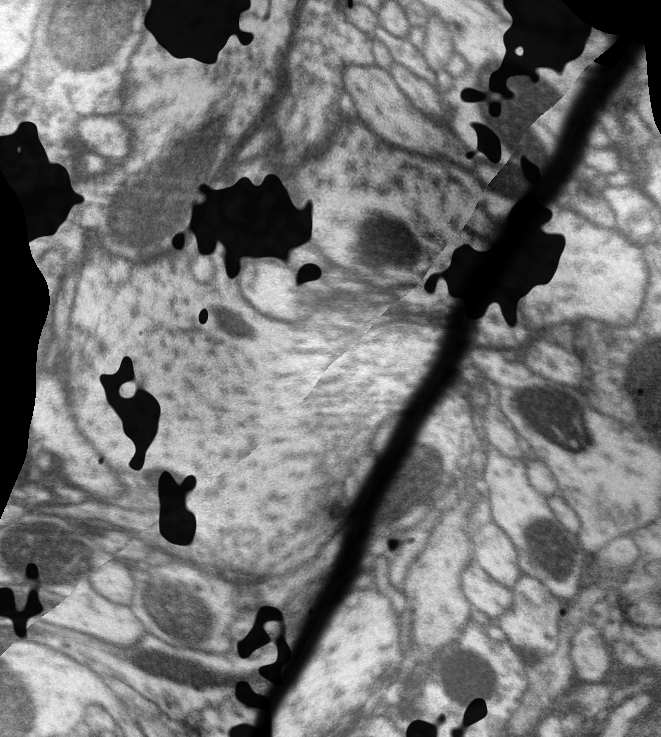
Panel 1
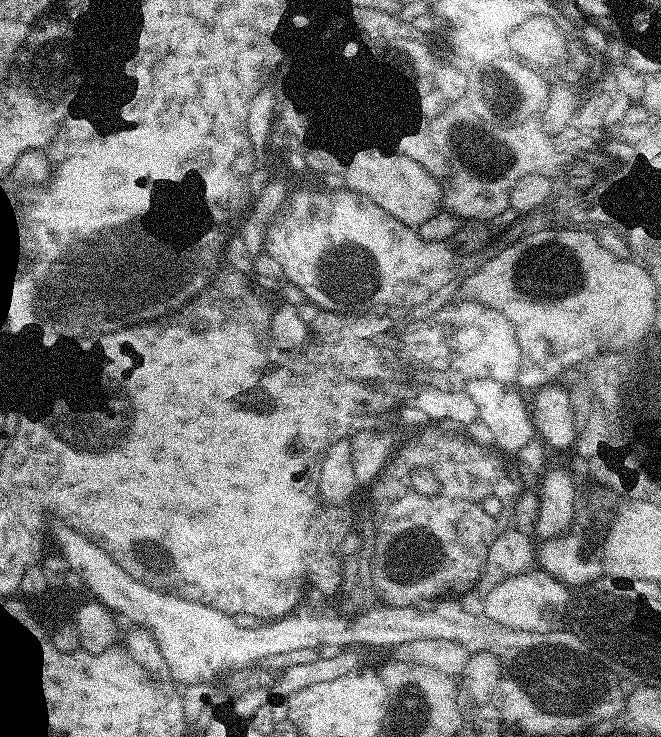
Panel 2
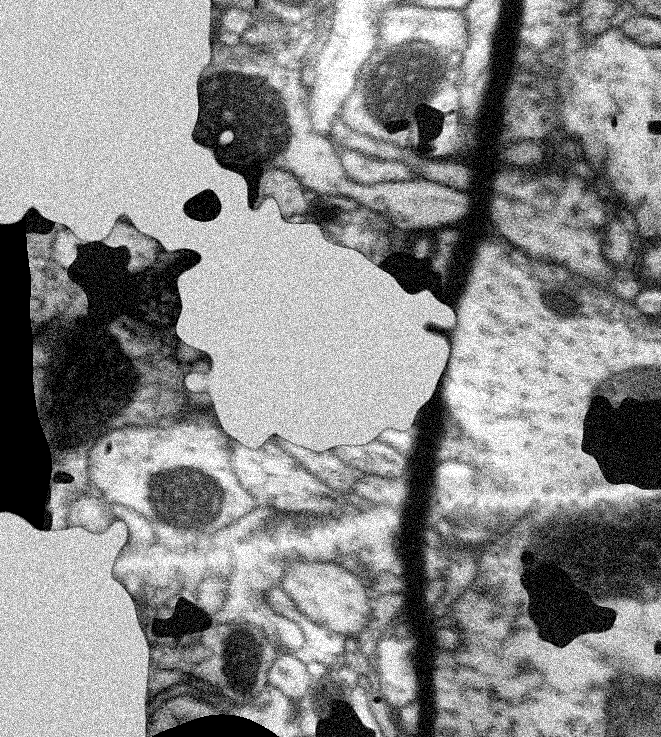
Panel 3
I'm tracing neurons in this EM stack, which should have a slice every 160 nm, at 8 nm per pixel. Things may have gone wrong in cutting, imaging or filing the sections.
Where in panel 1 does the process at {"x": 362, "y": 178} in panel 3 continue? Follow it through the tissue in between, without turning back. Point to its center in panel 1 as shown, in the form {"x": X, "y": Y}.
{"x": 486, "y": 595}

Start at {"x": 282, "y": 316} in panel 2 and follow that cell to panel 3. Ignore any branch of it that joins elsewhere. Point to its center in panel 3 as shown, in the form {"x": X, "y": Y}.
{"x": 455, "y": 476}

